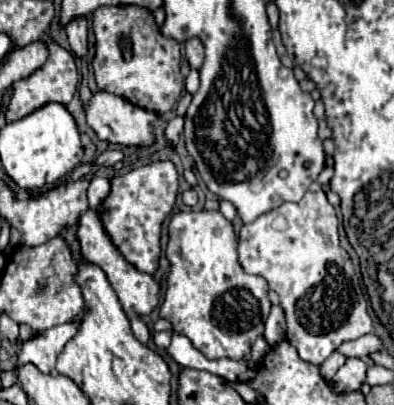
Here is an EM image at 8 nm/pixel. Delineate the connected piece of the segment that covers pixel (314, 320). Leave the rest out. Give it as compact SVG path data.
M324 191L306 193L298 203L282 203L240 231L240 265L262 275L278 293L286 313L286 337L298 355L320 365L344 341L354 341L372 331L368 293L356 275L348 253L340 247L338 217Z

